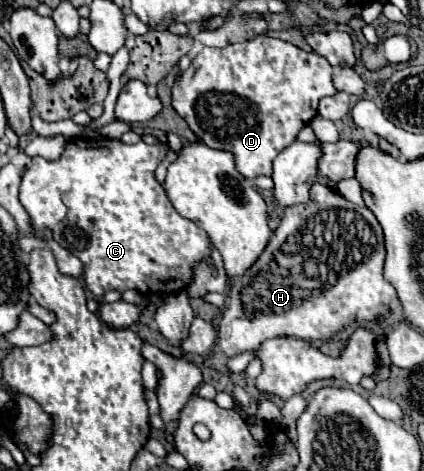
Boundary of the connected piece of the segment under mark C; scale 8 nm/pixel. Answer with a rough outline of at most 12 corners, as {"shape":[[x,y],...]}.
{"shape":[[74,138],[20,202],[86,288],[180,292],[212,242],[154,170],[168,144]]}

